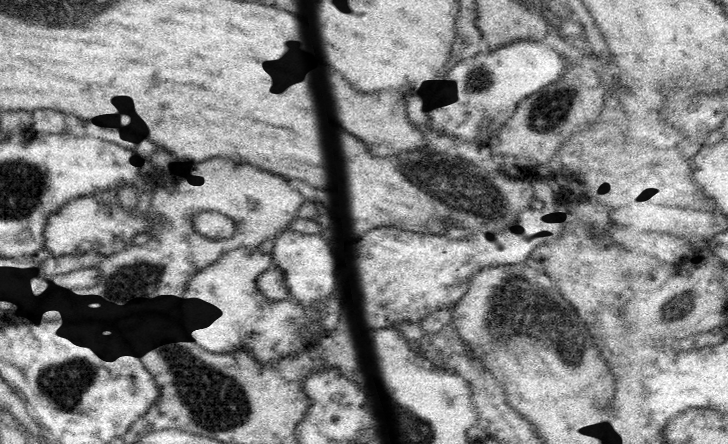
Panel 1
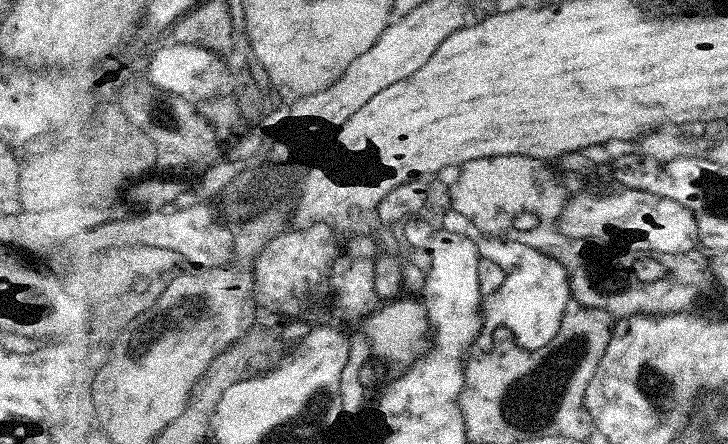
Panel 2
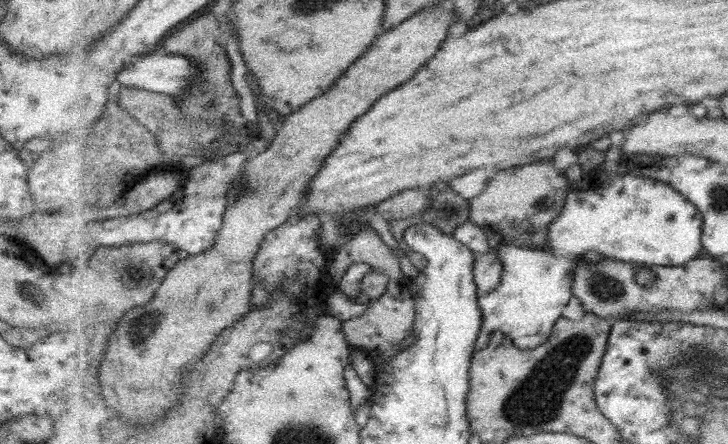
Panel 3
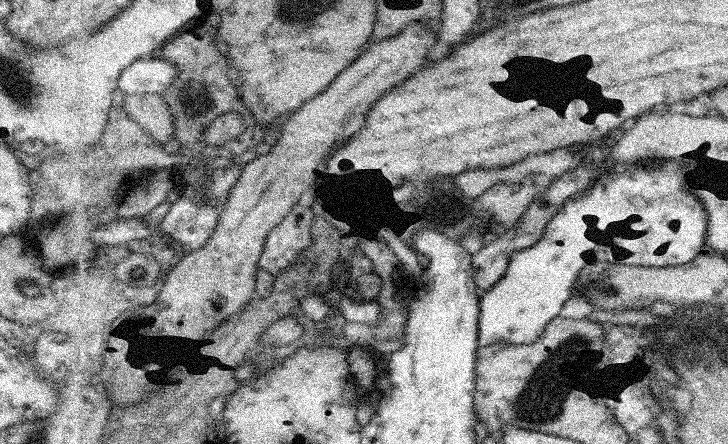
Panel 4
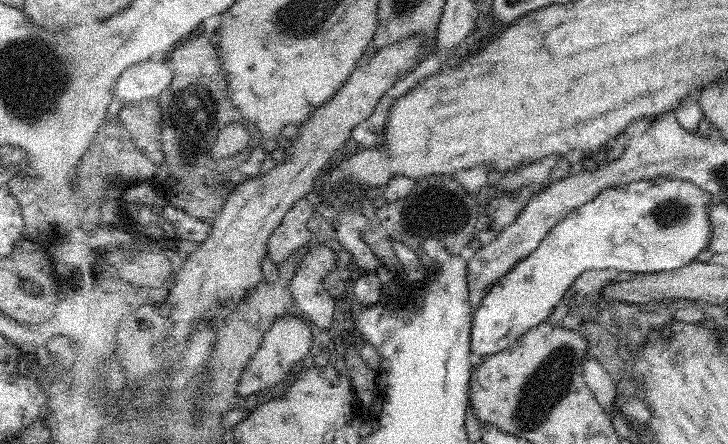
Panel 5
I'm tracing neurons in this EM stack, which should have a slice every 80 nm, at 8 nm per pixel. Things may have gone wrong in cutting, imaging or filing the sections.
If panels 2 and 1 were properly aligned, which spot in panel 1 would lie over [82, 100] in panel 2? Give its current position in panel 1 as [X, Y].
[636, 99]

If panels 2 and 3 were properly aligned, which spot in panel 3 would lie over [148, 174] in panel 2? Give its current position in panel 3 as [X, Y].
[148, 169]

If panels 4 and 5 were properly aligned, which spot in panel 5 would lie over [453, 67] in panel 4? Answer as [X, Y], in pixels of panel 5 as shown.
[456, 64]

